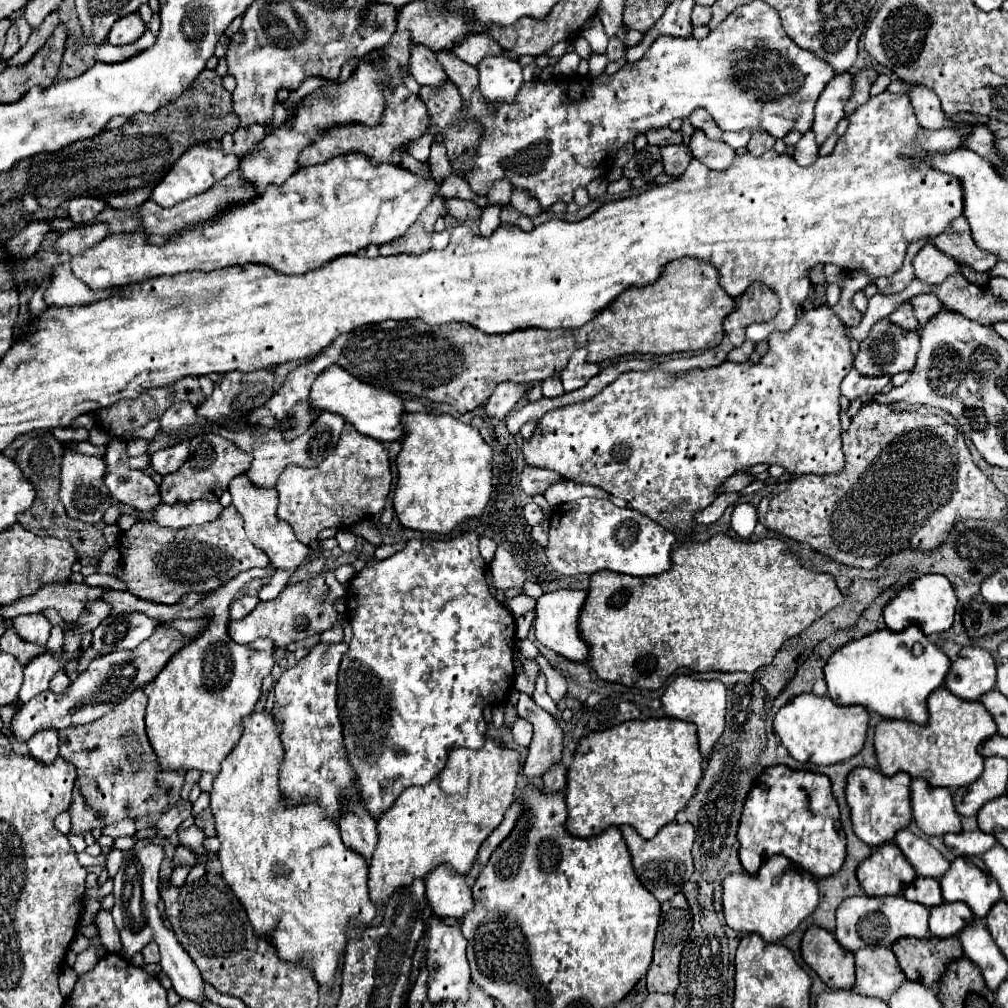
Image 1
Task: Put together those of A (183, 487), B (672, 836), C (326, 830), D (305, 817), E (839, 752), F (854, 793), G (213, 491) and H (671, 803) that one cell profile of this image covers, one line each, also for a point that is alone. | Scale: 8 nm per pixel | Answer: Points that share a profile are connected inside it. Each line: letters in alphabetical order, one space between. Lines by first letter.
A G
B
C D
E
F
H

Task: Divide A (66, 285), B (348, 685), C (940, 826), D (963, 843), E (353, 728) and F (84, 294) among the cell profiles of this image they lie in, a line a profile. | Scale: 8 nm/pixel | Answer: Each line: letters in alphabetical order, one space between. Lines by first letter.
A F
B E
C
D

